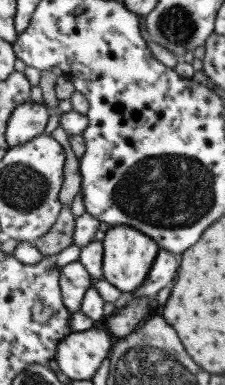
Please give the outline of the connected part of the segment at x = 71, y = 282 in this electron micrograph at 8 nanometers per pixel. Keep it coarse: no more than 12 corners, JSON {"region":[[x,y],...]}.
{"region":[[79,260],[61,268],[62,295],[73,313],[93,275]]}

